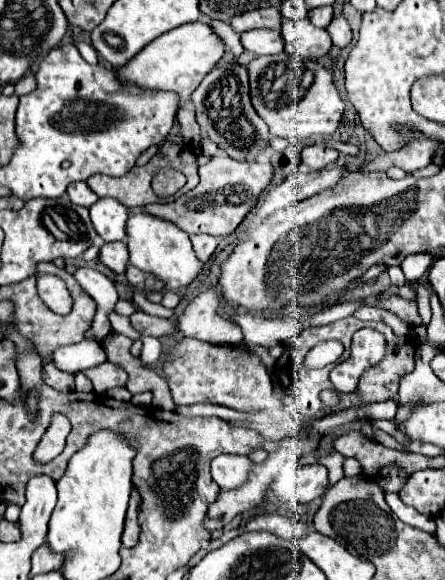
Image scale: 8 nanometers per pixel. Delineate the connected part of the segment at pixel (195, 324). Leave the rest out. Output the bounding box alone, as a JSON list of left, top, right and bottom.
[178,288,242,346]

